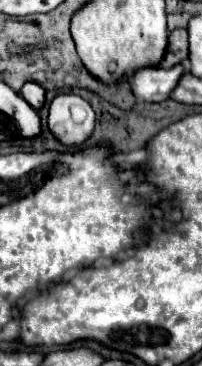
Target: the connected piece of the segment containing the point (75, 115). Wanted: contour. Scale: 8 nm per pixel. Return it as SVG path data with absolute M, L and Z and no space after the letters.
M58 94L50 102L50 132L66 146L80 146L94 130L94 110L78 94Z

